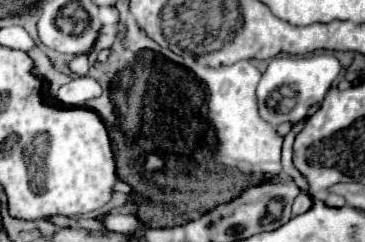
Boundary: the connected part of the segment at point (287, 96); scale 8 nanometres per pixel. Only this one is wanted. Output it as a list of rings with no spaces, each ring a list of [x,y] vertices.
[[[333,54],[275,56],[257,86],[257,104],[261,118],[271,126],[279,126],[283,122],[299,122],[301,118],[305,118],[313,104],[325,98],[325,92],[333,86],[339,72],[341,64]]]

